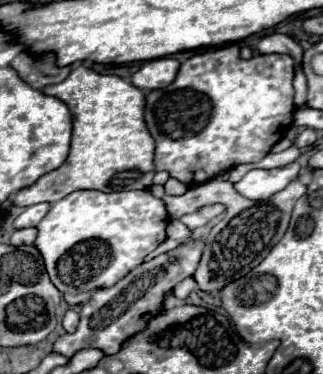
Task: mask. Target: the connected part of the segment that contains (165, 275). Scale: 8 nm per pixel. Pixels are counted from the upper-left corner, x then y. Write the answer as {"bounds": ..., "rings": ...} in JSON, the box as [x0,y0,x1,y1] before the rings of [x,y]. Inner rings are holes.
{"bounds":[52,239,202,357],"rings":[[[190,239],[178,245],[174,251],[168,251],[148,263],[138,265],[134,271],[122,277],[114,287],[98,289],[90,297],[90,301],[82,305],[78,329],[74,333],[66,333],[58,337],[52,345],[52,351],[64,357],[72,357],[76,351],[88,349],[88,347],[98,347],[104,351],[104,355],[118,353],[126,337],[132,337],[136,331],[142,331],[146,327],[146,321],[150,321],[150,317],[162,311],[164,295],[172,291],[178,281],[194,275],[200,255],[202,255],[202,241]]]}

